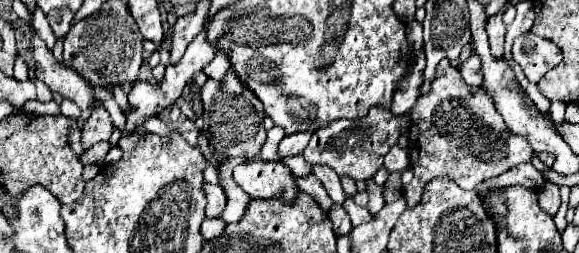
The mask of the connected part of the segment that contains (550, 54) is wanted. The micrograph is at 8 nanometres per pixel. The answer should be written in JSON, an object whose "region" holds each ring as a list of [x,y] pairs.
{"region":[[[526,32],[514,40],[512,56],[522,66],[526,78],[534,84],[546,74],[546,70],[562,60],[560,50],[550,40],[540,38],[534,32]]]}

